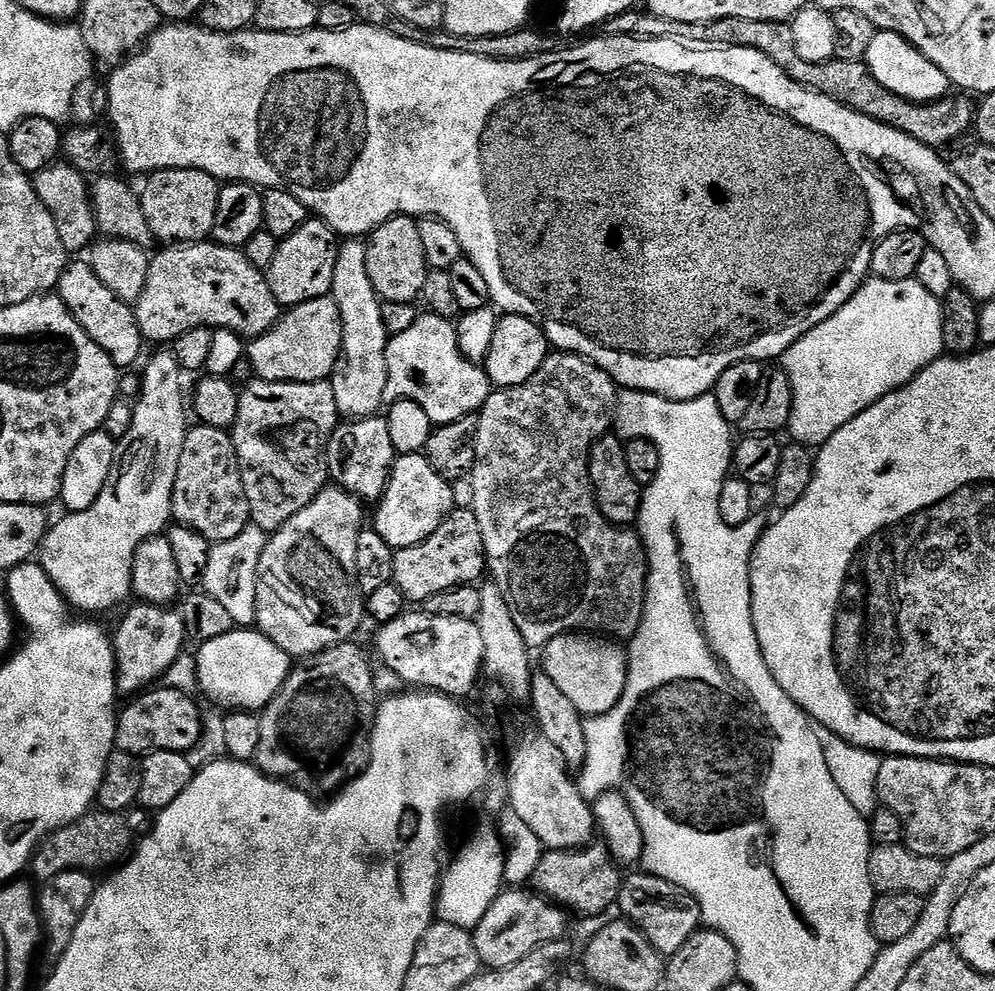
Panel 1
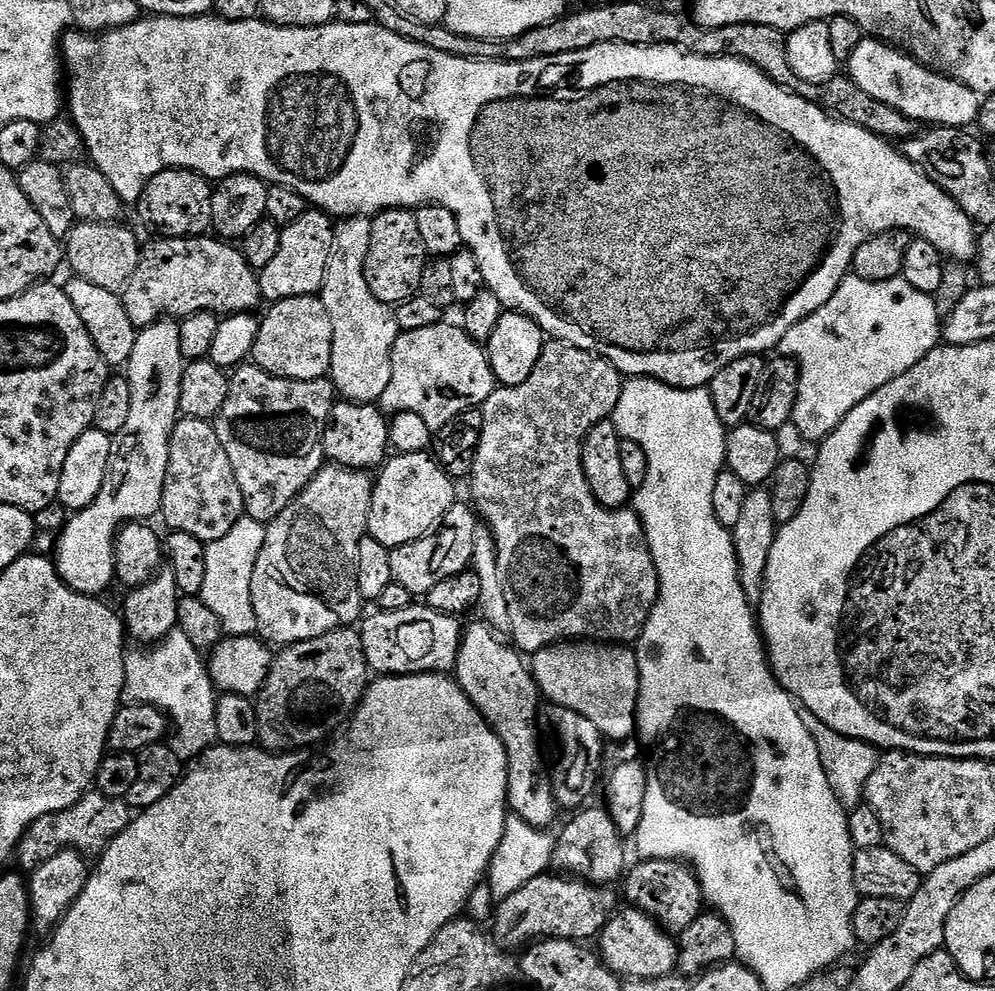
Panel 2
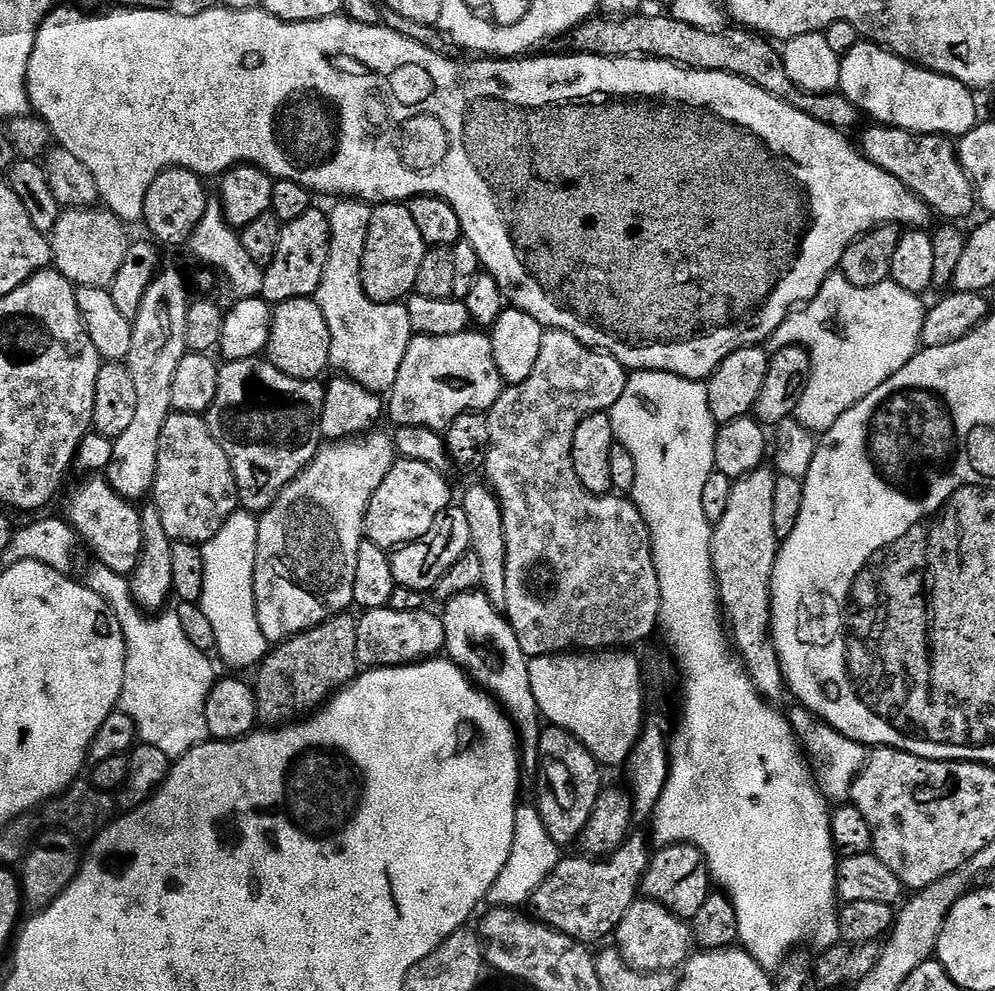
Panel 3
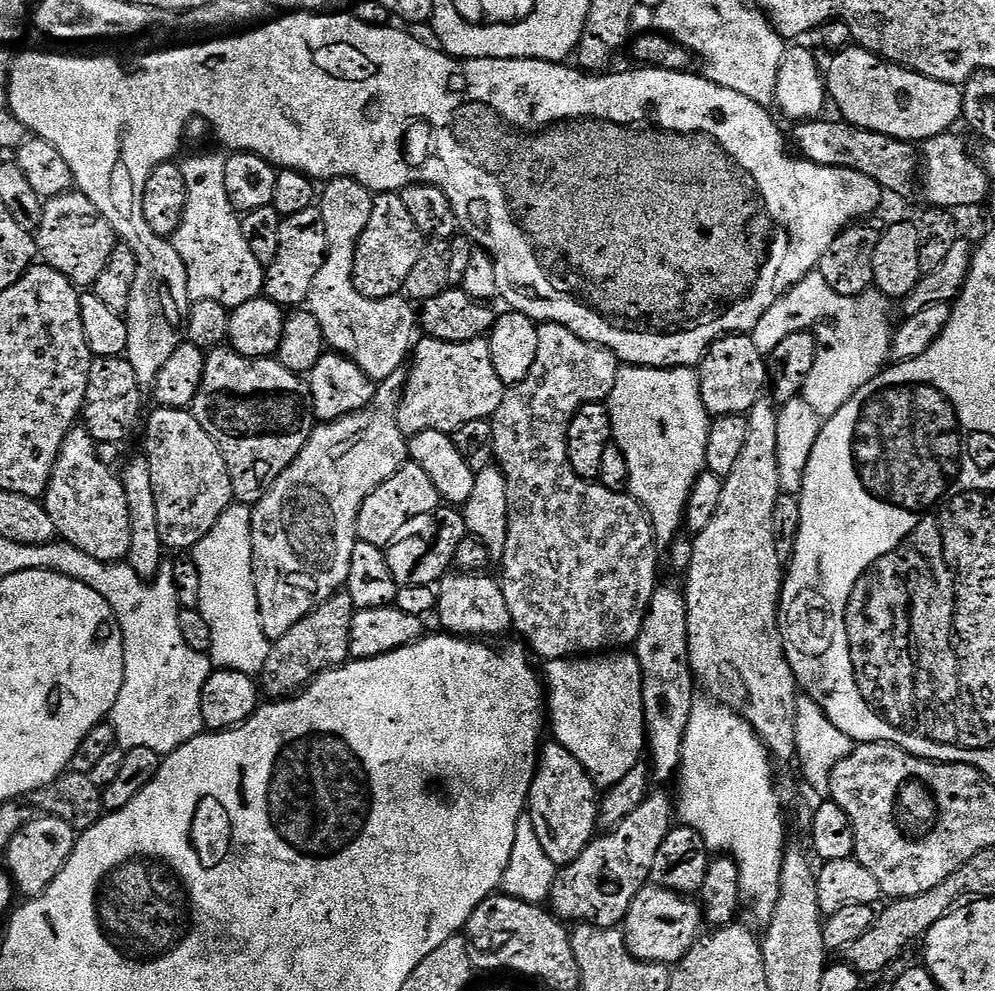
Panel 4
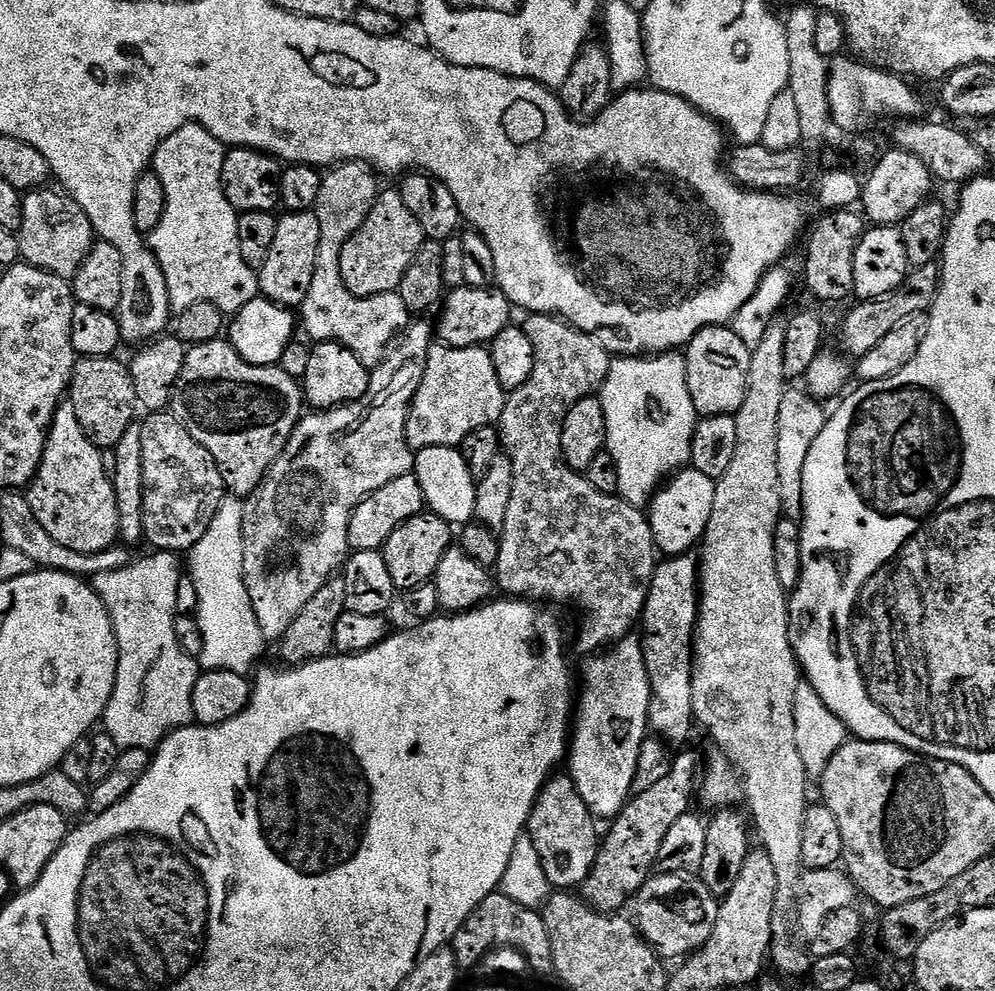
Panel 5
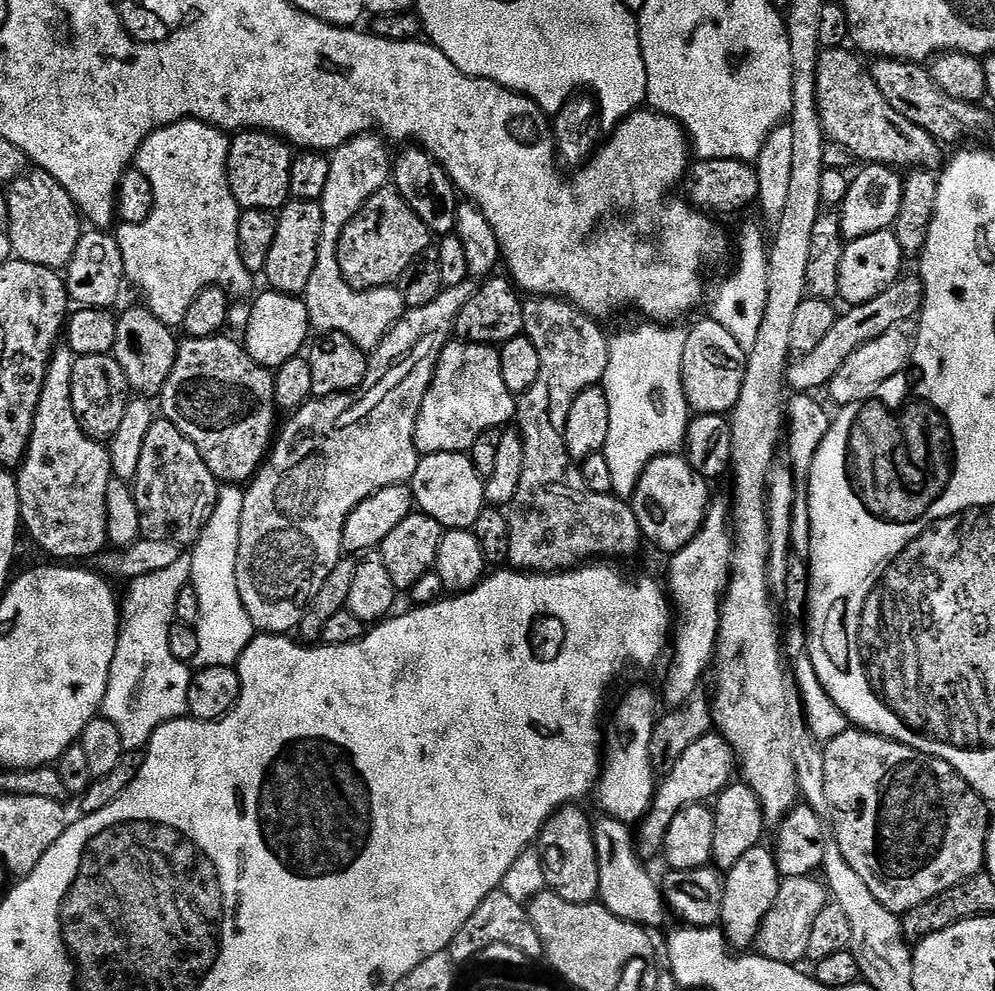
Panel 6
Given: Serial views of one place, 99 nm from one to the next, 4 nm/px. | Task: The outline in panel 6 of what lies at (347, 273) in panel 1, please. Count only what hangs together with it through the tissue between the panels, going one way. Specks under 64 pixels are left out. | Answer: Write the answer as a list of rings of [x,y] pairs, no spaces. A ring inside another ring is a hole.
[[[365,134],[346,141],[331,153],[330,179],[326,181],[326,194],[322,194],[320,199],[324,221],[322,222],[322,238],[318,246],[318,262],[314,262],[314,274],[310,274],[310,286],[306,286],[302,297],[304,305],[308,307],[309,325],[317,333],[337,332],[338,334],[346,334],[346,338],[350,338],[350,342],[354,342],[354,346],[358,346],[363,352],[369,354],[376,351],[376,347],[386,338],[388,331],[404,317],[406,311],[404,299],[399,287],[396,286],[372,288],[368,292],[360,292],[356,288],[352,288],[346,282],[346,278],[338,266],[336,247],[338,246],[338,238],[342,234],[342,230],[346,230],[350,218],[354,218],[354,214],[358,214],[358,210],[362,210],[365,202],[379,188],[389,187],[394,160],[391,155],[388,157],[387,146],[389,147],[379,135]]]

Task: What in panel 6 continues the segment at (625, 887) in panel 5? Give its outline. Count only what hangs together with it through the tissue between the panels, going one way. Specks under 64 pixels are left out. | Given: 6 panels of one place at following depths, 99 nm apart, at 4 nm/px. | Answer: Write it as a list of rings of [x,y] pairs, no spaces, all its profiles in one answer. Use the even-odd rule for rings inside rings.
[[[713,730],[707,732],[698,742],[693,742],[683,753],[682,758],[674,762],[674,766],[663,773],[656,786],[656,797],[652,799],[652,808],[638,825],[638,852],[641,857],[661,855],[664,847],[664,835],[670,830],[670,822],[682,810],[692,804],[703,804],[719,796],[733,783],[736,757],[732,755],[730,742]]]

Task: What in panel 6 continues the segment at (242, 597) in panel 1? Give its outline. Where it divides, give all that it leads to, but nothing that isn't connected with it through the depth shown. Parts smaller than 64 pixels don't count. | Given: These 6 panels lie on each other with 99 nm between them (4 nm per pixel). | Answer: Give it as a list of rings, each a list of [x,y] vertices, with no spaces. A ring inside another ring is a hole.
[[[240,486],[221,487],[220,497],[214,506],[214,514],[206,522],[202,534],[191,545],[192,587],[198,594],[200,616],[194,625],[198,634],[198,654],[194,664],[197,669],[206,667],[231,668],[240,662],[240,656],[250,646],[257,628],[252,625],[250,614],[246,614],[246,606],[242,606],[242,594],[238,594],[238,534],[242,530],[242,506],[244,505],[245,489]]]

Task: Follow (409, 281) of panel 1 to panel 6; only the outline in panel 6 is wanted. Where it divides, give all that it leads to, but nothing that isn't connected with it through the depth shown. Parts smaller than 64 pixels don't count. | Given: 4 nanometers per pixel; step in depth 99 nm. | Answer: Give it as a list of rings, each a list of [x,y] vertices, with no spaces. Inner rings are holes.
[[[395,187],[379,188],[365,202],[362,210],[350,218],[346,230],[338,238],[336,257],[338,266],[346,282],[360,292],[372,288],[387,288],[400,279],[402,270],[418,258],[433,243],[434,237],[428,227],[406,206],[406,202],[396,193]]]

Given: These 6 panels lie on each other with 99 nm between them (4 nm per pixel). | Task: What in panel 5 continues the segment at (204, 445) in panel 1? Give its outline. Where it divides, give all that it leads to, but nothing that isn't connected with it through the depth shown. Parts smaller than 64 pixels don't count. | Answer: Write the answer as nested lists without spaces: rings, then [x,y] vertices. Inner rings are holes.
[[[171,411],[153,412],[145,417],[140,424],[144,539],[161,552],[188,554],[206,534],[214,514],[218,514],[218,506],[226,499],[224,479],[210,450],[197,442]]]

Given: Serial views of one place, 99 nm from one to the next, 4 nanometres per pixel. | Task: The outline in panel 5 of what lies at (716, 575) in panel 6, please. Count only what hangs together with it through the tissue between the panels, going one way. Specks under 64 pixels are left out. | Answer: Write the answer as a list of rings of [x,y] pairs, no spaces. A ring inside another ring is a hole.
[[[685,554],[683,556],[674,556],[671,558],[664,558],[657,563],[654,570],[654,578],[650,582],[650,590],[648,597],[644,603],[644,615],[642,617],[642,628],[644,624],[644,636],[642,643],[644,645],[644,661],[646,662],[646,670],[650,678],[650,710],[648,711],[648,723],[651,731],[659,736],[661,740],[667,742],[673,749],[680,750],[685,747],[684,744],[692,736],[692,728],[694,729],[694,717],[692,711],[694,710],[694,686],[692,685],[692,637],[696,634],[696,614],[700,610],[700,565],[697,557],[692,554]]]

